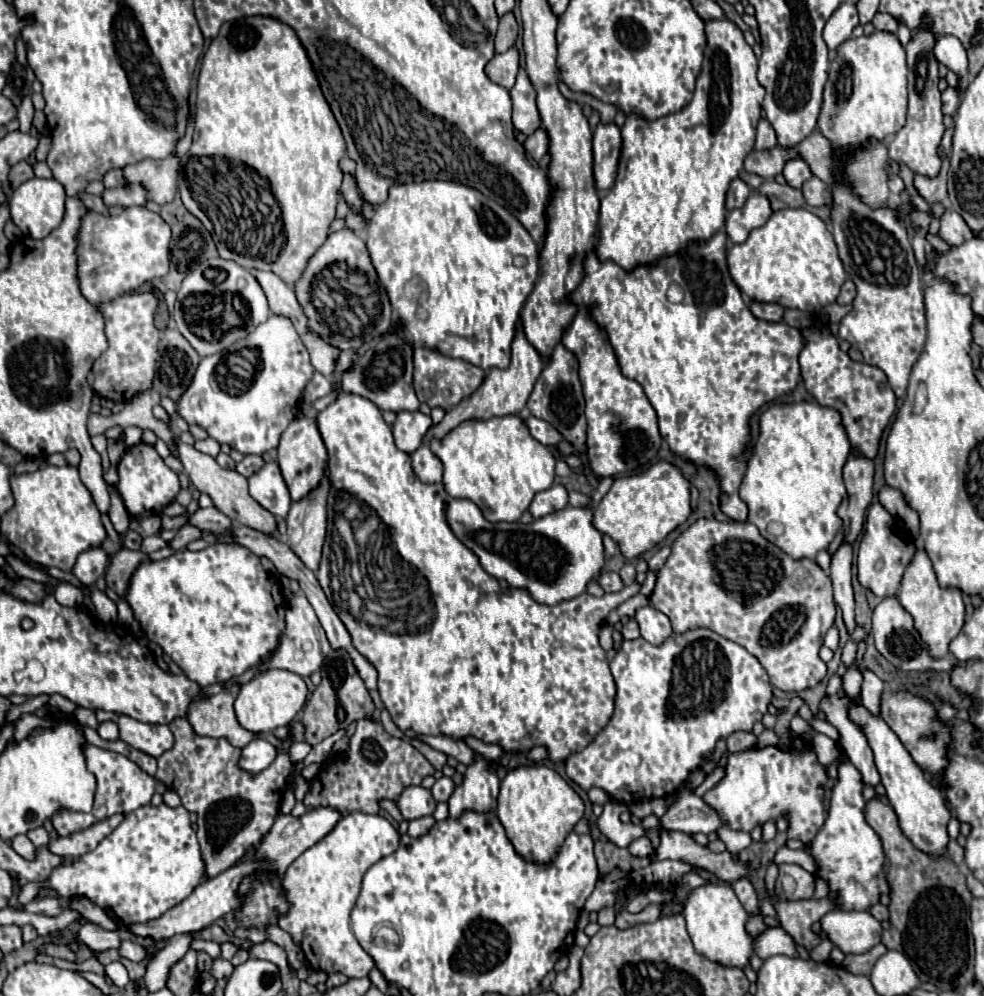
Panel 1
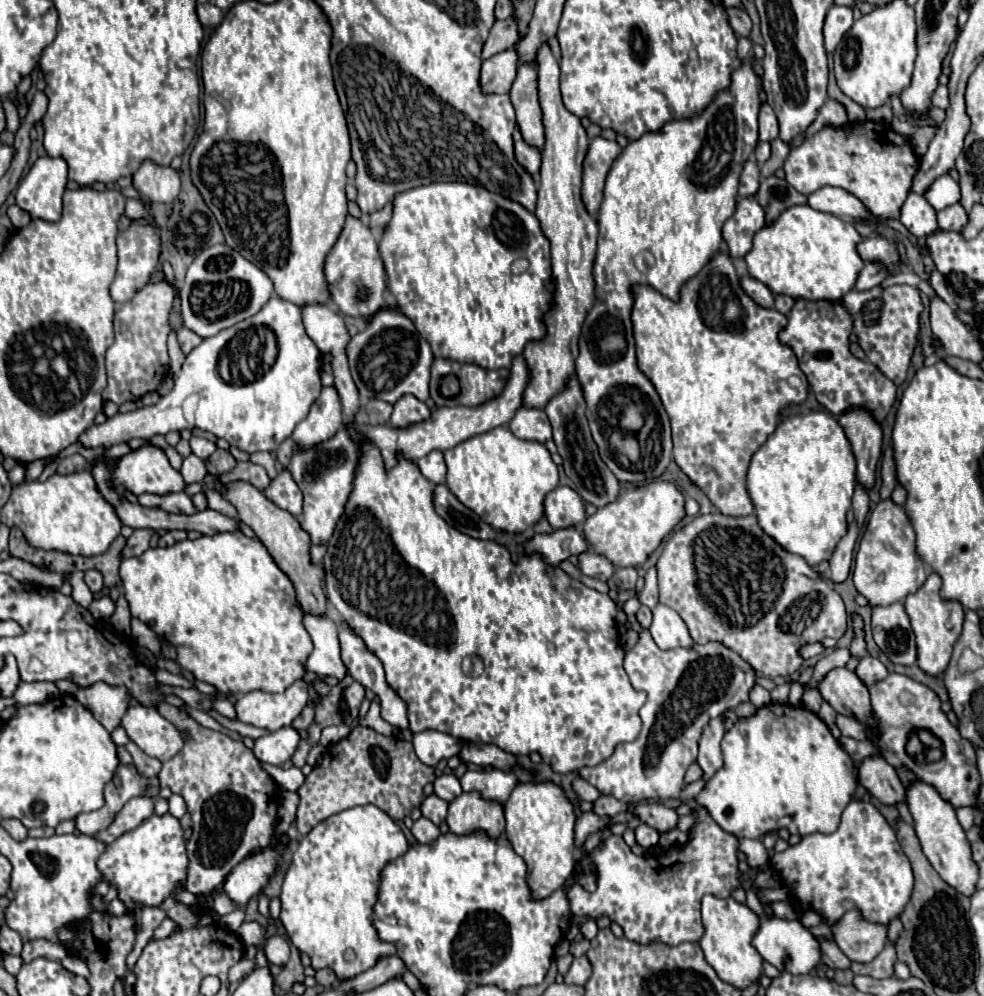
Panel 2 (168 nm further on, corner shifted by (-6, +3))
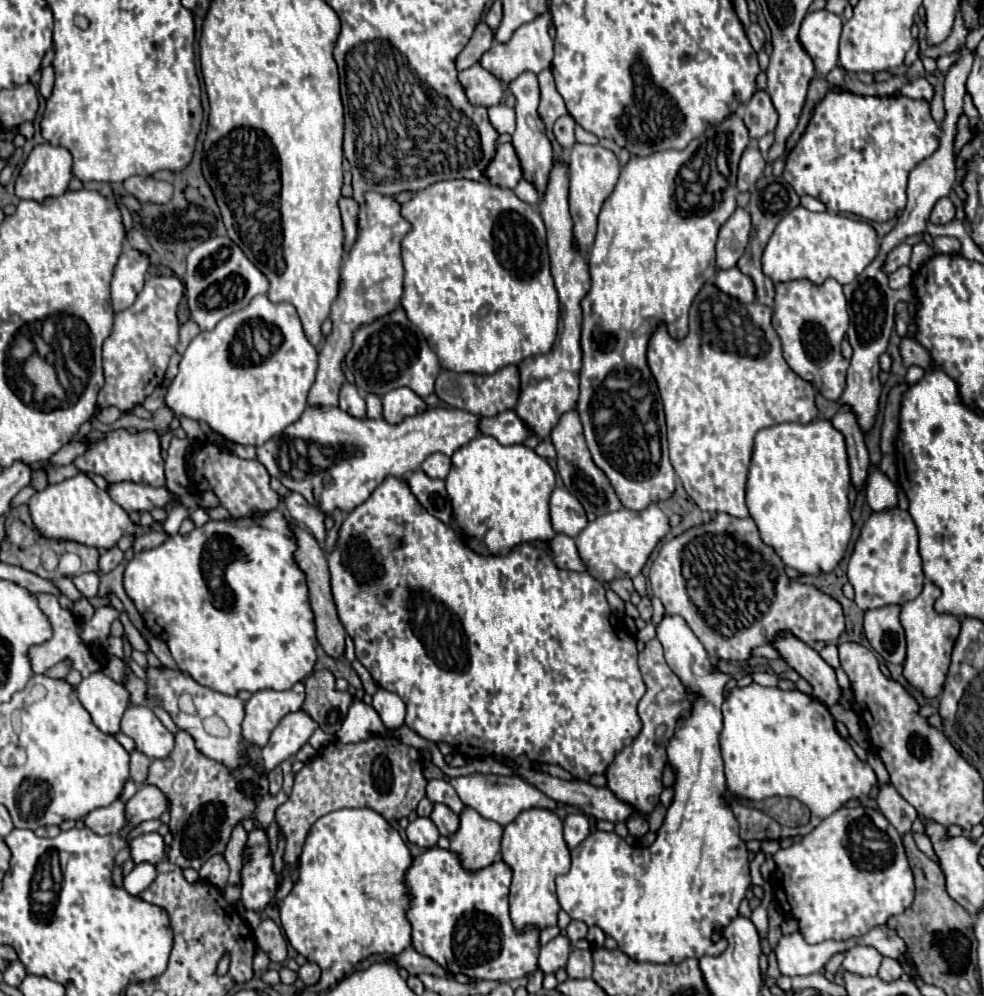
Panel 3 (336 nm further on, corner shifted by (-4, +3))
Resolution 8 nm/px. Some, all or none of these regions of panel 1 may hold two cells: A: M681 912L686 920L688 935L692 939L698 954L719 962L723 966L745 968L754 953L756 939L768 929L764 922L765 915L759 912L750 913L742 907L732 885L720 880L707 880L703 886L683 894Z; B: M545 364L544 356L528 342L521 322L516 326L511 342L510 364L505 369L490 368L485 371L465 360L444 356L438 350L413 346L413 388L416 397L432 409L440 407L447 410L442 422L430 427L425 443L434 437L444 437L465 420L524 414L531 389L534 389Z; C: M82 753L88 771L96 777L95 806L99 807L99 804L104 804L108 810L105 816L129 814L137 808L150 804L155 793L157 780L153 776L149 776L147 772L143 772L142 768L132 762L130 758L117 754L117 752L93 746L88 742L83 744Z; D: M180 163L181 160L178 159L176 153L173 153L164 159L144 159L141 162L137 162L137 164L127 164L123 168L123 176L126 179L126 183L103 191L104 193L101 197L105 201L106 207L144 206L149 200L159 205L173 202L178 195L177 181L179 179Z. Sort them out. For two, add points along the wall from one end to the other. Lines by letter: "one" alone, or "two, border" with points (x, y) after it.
A: two, border (749, 915), (744, 927), (754, 943)
B: two, border (485, 371), (481, 382), (475, 390), (463, 397), (447, 411)
C: one
D: two, border (126, 181), (139, 183), (145, 189), (149, 199)

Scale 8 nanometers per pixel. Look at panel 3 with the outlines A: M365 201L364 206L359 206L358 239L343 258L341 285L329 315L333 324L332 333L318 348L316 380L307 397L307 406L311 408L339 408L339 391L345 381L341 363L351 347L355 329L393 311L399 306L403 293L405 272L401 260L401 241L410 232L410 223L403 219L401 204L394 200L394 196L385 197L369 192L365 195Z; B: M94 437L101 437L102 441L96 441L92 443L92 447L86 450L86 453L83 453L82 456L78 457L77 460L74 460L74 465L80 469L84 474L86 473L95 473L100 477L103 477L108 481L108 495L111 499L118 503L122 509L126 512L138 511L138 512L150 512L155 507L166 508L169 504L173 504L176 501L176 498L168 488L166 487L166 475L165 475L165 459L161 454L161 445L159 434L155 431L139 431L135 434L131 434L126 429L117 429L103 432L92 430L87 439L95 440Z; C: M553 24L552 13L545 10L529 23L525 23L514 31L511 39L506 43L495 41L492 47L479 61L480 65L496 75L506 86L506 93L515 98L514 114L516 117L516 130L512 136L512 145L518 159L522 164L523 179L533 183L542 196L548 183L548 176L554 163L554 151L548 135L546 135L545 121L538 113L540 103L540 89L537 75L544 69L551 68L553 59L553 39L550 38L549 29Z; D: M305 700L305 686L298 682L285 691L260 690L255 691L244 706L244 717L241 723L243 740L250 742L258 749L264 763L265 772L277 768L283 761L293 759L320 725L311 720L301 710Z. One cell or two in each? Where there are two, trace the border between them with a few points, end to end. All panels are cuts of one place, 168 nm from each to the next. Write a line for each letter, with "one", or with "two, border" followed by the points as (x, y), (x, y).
A: one
B: two, border (109, 484), (129, 480), (151, 486), (165, 486)
C: two, border (536, 75), (530, 71), (520, 72), (506, 86)
D: two, border (300, 710), (289, 712), (271, 731), (268, 740), (258, 749)

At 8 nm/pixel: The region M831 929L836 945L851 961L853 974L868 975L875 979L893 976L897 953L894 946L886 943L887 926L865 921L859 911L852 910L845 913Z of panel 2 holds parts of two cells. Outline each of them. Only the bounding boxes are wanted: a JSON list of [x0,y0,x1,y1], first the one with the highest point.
[[831,910,887,962],[851,944,897,979]]

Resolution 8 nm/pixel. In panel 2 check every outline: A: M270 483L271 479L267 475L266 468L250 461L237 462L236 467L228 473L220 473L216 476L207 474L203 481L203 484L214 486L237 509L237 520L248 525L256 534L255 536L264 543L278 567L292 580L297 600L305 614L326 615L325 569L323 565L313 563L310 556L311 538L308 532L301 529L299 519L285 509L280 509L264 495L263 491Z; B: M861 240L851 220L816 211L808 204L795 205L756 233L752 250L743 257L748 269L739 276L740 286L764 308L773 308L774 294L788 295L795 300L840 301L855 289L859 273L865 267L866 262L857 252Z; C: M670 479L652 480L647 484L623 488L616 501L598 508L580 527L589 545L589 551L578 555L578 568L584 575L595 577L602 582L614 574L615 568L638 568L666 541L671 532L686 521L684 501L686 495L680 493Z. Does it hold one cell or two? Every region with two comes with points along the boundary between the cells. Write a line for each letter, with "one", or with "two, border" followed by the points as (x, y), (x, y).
A: two, border (215, 476), (215, 479), (221, 485), (242, 480), (249, 482), (262, 492)
B: two, border (744, 272), (762, 282), (773, 294)
C: two, border (589, 550), (603, 555), (615, 567)

